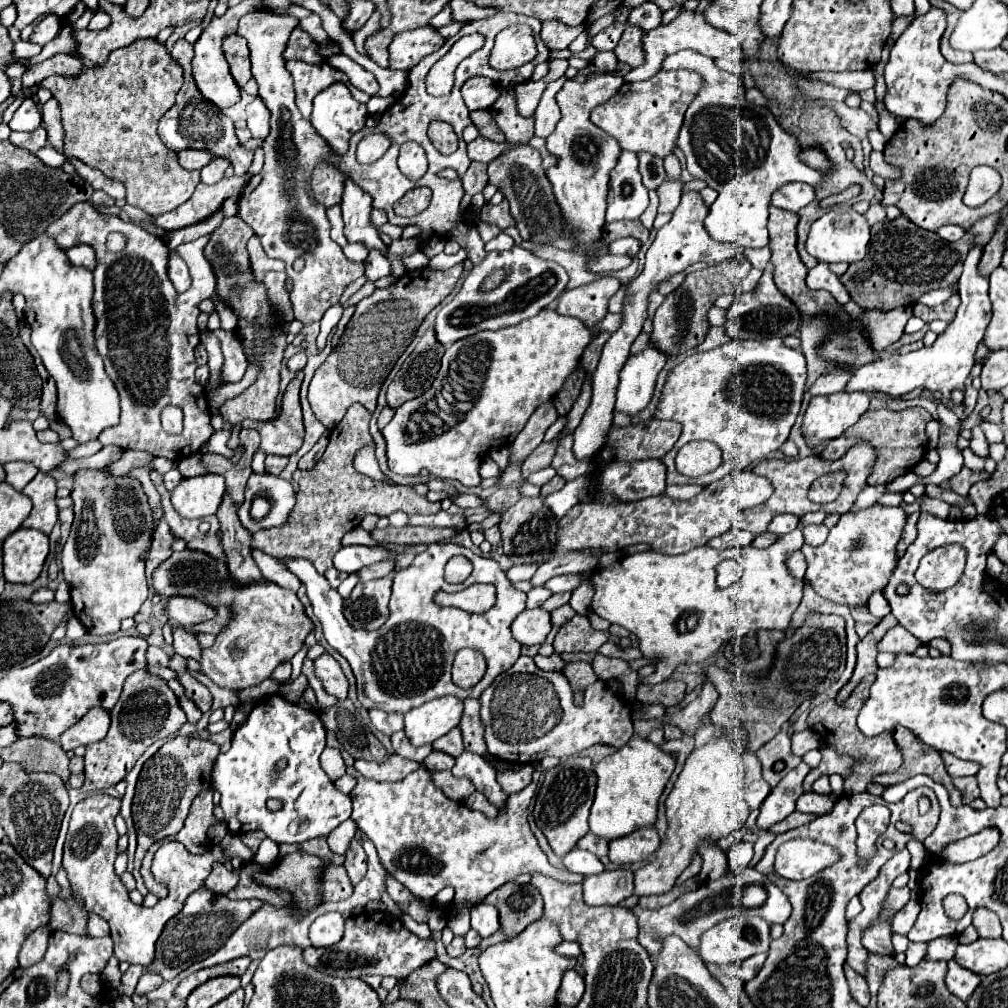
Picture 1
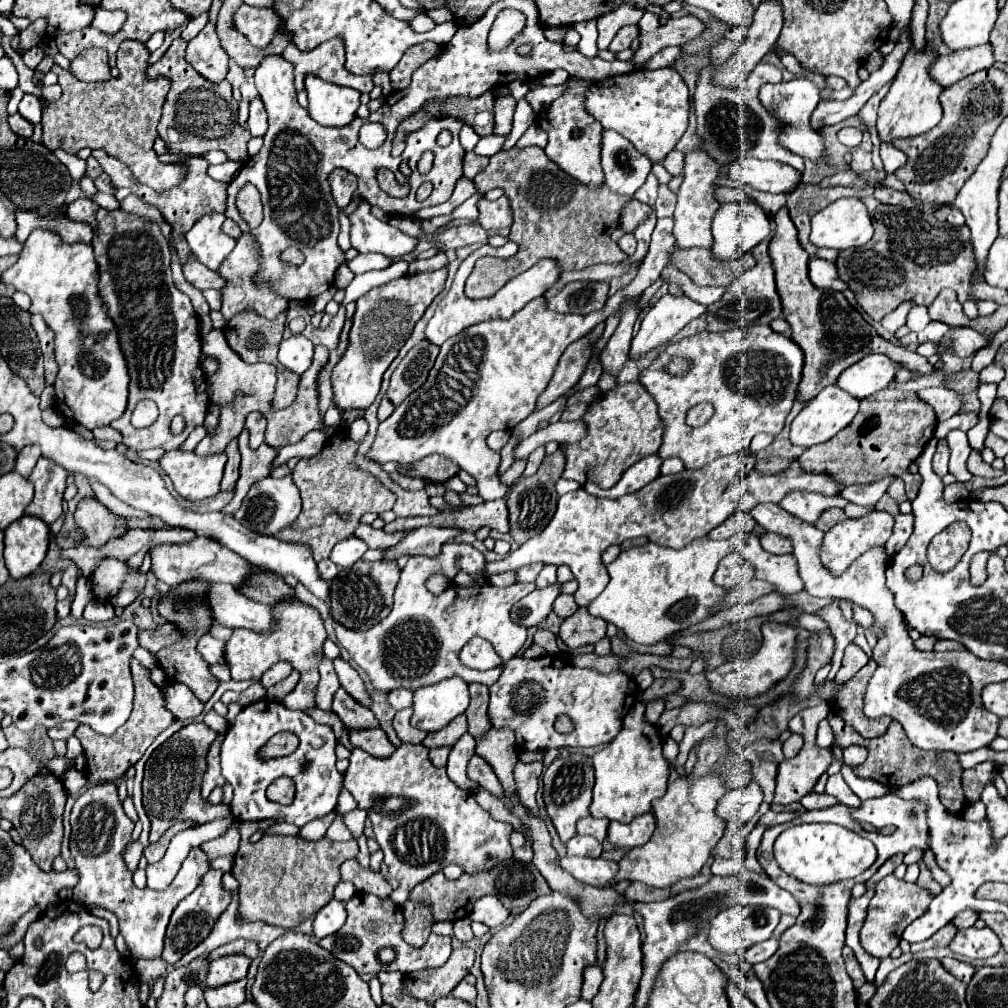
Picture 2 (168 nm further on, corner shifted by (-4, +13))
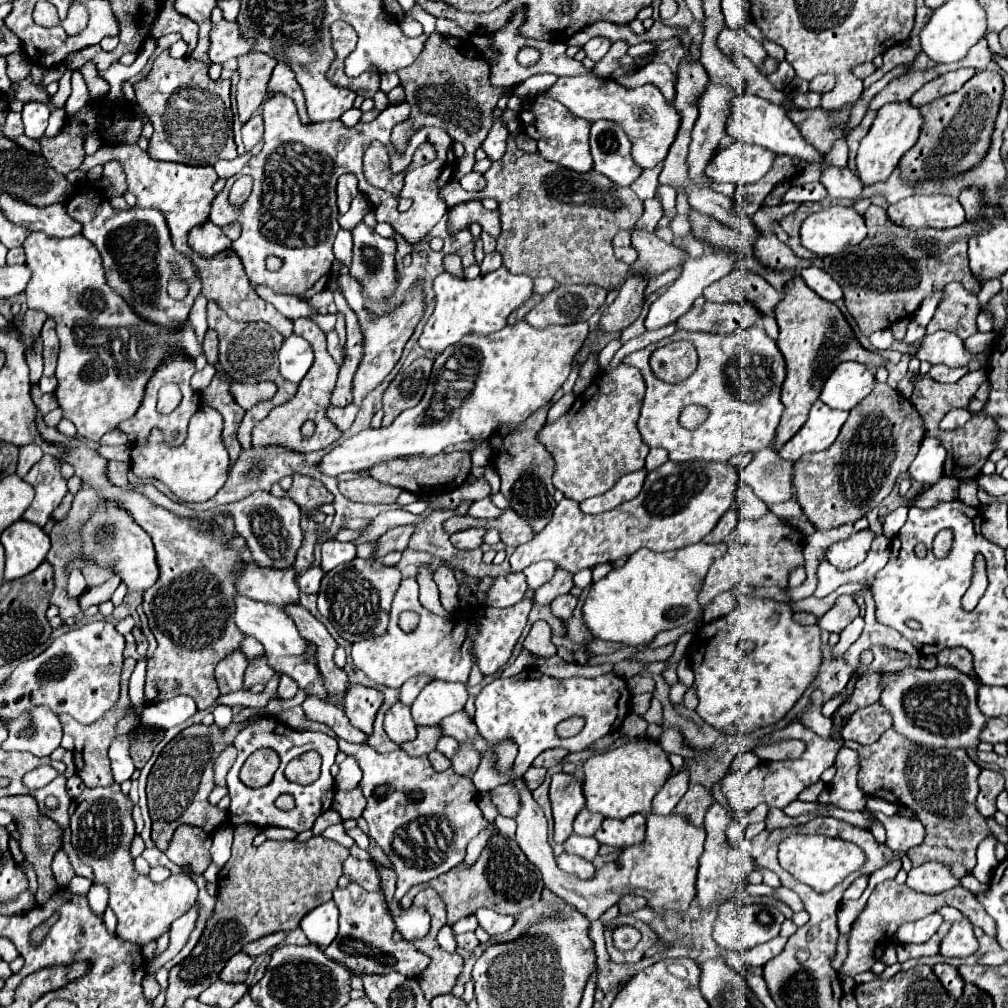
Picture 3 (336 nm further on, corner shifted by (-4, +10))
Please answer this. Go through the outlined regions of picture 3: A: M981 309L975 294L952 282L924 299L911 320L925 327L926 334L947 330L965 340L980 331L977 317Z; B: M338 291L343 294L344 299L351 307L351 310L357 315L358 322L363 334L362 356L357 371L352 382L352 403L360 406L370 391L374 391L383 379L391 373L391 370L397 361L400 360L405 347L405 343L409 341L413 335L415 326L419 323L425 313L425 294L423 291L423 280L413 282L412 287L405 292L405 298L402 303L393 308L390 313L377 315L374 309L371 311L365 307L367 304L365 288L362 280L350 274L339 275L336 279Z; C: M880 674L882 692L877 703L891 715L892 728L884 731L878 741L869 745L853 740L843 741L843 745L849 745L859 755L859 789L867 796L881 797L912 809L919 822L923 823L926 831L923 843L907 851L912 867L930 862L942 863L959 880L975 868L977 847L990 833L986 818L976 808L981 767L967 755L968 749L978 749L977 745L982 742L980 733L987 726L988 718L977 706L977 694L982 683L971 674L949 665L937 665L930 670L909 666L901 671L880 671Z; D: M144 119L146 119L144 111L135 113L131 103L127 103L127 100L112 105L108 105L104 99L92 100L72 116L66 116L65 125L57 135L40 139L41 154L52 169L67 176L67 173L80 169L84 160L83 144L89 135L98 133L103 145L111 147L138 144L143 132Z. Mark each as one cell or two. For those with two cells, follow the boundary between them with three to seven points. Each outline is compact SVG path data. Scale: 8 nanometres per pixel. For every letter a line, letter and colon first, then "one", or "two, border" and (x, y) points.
A: two, border (942, 290), (940, 301), (936, 305), (926, 327)
B: one
C: two, border (891, 728), (929, 749), (962, 748), (966, 752)
D: one

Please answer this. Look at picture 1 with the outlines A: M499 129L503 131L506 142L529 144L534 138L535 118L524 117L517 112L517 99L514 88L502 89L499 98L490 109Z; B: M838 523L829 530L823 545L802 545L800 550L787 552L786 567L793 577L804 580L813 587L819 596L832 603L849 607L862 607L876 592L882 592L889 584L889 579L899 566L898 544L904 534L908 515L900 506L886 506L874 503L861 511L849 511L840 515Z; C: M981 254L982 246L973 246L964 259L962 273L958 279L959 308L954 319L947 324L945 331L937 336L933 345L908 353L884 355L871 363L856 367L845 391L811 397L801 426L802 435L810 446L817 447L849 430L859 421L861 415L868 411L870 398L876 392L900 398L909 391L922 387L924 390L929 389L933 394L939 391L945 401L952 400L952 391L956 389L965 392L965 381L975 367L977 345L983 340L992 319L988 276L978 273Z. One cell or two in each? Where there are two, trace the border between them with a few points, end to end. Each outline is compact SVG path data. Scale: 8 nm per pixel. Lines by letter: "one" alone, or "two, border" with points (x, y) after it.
A: one
B: two, border (800, 549), (807, 564), (804, 578)
C: two, border (845, 390), (863, 390), (871, 395)

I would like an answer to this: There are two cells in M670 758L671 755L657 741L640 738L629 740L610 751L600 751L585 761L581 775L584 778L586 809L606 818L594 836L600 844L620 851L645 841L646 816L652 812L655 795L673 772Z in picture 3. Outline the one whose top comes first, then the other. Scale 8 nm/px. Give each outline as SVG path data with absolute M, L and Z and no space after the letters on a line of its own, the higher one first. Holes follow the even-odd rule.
M647 738L632 739L616 749L592 755L585 761L581 773L586 809L611 819L621 820L636 814L648 816L655 795L672 775L670 758L657 741Z
M642 814L630 815L621 820L606 818L594 837L600 844L610 845L620 851L643 843L646 837L646 825L646 816Z

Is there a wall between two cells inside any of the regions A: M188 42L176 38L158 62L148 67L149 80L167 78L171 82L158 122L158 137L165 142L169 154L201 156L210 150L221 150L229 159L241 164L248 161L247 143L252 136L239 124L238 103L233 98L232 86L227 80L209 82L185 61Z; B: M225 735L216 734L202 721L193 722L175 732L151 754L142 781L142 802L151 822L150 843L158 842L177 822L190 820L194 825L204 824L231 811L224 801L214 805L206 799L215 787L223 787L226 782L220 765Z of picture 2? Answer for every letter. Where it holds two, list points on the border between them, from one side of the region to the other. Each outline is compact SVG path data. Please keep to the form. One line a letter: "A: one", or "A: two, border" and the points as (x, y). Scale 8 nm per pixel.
A: one
B: two, border (217, 734), (210, 743), (205, 756), (205, 768), (200, 786), (200, 794), (205, 799)

